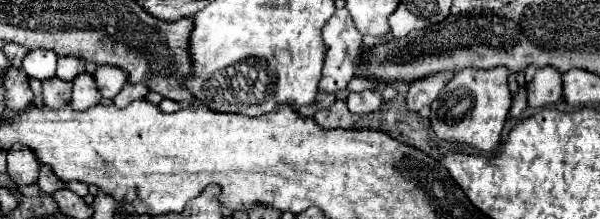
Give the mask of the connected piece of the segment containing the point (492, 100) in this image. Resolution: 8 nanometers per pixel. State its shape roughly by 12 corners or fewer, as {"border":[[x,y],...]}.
{"border":[[463,69],[431,105],[439,139],[495,151],[509,69]]}

